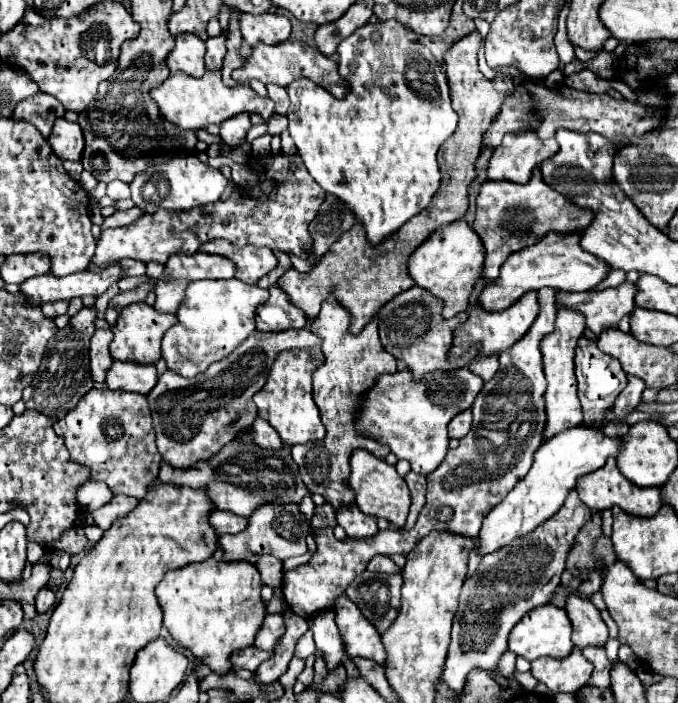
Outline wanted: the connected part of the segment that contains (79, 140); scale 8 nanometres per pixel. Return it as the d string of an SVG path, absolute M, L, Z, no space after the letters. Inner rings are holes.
M57 119L53 133L49 137L49 145L53 153L63 161L81 161L83 155L83 133L77 123L69 123L67 119Z

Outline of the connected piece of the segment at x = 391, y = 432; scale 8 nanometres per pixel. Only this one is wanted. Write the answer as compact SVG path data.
M467 367L429 373L429 377L421 381L415 381L409 369L381 375L377 385L363 395L363 411L359 411L357 427L359 433L389 445L399 459L407 459L415 473L429 475L443 463L449 449L449 421L469 409L481 389L483 379Z

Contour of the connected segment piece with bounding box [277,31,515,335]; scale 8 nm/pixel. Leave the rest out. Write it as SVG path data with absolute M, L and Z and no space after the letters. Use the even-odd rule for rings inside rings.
M475 31L459 39L457 43L453 43L453 47L445 53L445 65L447 65L445 73L447 73L447 81L451 89L453 109L459 115L459 127L447 139L447 143L439 149L439 155L437 155L439 167L443 173L443 183L441 183L439 193L435 195L435 201L431 201L423 213L409 219L395 235L391 235L391 239L383 241L379 247L371 247L367 243L363 225L355 223L351 231L343 233L341 239L331 245L331 249L323 255L323 259L317 265L313 265L309 273L299 275L295 269L289 269L283 277L279 277L277 281L279 287L287 293L289 301L305 313L309 321L313 321L319 315L321 303L333 293L335 299L339 299L339 303L351 315L349 331L353 335L361 333L363 327L379 313L379 309L387 301L391 301L391 297L415 285L407 269L407 259L415 251L415 247L419 247L419 243L423 243L423 239L427 239L431 231L447 223L453 223L455 219L461 219L465 215L469 207L467 189L471 181L477 177L475 163L483 149L483 135L487 133L489 125L501 111L503 101L507 99L507 95L511 95L513 85L515 85L513 79L505 75L497 75L493 81L485 79L485 75L477 67L479 47L481 47L481 37Z

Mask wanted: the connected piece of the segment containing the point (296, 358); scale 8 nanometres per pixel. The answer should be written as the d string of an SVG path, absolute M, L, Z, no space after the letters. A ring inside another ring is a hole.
M321 347L283 351L283 355L277 355L263 391L259 391L259 395L255 395L253 399L257 403L259 415L271 423L271 427L279 433L285 445L293 447L299 443L321 441L325 437L325 427L313 401L313 381L311 381L313 371L321 363L323 363Z

